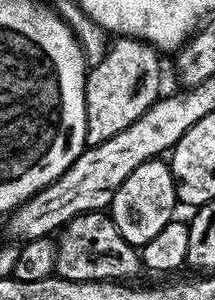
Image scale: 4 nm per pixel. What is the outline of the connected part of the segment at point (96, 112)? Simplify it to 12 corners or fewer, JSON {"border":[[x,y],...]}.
{"border":[[113,39],[84,81],[86,145],[161,95],[157,49]]}

